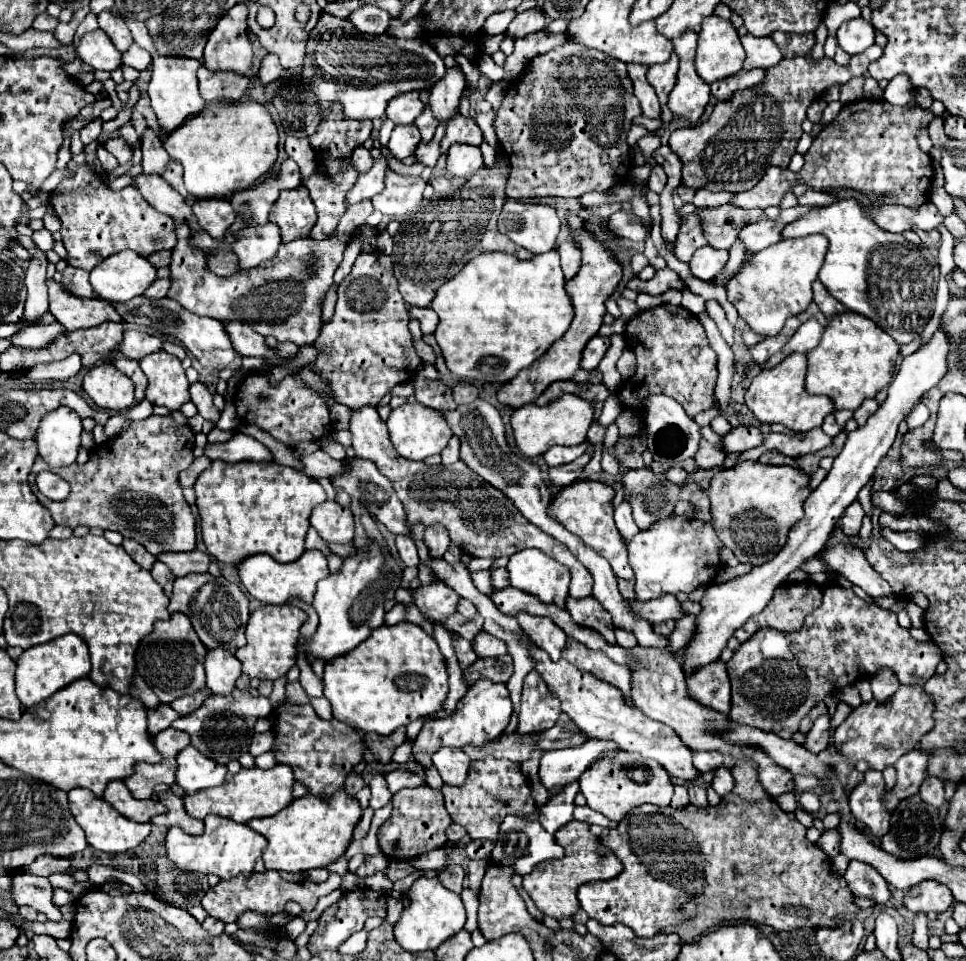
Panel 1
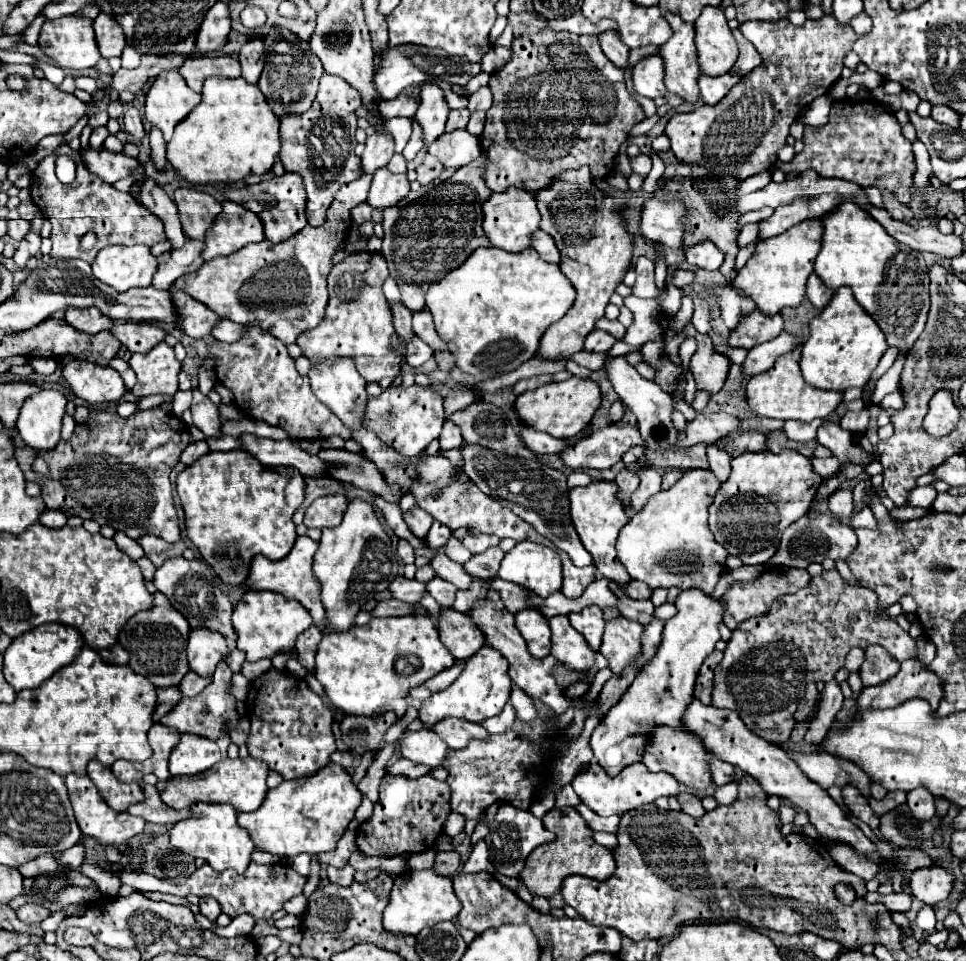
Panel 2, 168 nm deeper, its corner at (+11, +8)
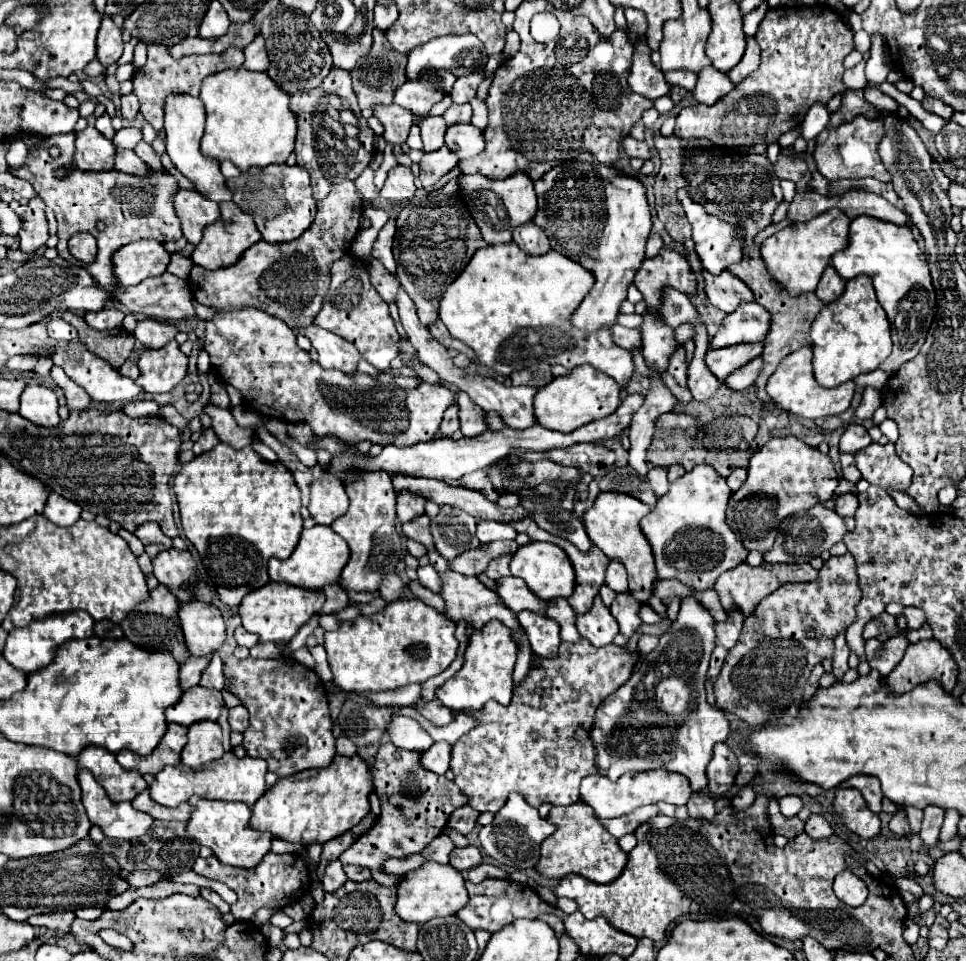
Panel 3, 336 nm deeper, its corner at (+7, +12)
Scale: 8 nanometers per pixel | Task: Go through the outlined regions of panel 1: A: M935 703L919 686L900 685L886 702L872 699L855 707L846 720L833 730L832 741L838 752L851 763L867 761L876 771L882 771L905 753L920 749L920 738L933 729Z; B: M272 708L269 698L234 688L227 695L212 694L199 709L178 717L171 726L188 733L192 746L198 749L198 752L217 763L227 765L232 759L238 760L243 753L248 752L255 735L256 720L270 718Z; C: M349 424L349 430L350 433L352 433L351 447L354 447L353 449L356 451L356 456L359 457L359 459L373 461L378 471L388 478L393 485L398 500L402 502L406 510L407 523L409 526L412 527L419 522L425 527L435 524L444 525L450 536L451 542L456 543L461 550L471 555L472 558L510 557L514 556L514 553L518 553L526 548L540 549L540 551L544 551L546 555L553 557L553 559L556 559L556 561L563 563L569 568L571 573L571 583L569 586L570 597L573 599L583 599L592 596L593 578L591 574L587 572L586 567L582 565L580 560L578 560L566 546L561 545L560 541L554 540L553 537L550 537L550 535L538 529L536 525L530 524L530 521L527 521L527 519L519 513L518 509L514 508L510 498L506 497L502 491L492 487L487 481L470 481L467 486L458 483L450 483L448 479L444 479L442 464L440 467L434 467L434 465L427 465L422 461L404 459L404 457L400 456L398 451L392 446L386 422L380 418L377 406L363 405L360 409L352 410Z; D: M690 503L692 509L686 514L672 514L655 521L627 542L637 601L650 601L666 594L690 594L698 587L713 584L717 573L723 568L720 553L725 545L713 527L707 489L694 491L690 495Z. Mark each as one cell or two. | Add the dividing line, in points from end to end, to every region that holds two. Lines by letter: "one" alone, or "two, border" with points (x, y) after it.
A: one
B: one
C: one
D: one

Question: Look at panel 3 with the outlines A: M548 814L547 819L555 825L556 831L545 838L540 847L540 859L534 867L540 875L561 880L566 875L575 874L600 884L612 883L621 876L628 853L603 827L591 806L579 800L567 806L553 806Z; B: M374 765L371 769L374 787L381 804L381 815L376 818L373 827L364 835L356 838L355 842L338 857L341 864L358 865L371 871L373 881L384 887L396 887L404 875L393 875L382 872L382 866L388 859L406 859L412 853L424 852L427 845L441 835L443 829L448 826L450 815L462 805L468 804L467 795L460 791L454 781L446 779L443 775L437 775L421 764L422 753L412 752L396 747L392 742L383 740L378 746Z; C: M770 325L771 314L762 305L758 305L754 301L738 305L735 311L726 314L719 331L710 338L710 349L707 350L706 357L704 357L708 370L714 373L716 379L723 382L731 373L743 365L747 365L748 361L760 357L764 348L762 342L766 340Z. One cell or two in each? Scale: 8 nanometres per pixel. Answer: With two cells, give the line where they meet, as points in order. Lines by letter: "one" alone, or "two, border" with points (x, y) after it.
A: one
B: one
C: two, border (761, 342), (740, 343), (723, 348), (710, 349)

